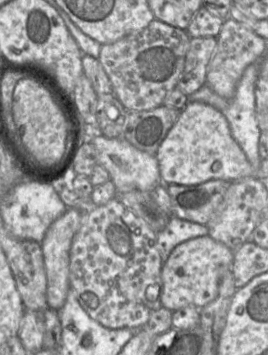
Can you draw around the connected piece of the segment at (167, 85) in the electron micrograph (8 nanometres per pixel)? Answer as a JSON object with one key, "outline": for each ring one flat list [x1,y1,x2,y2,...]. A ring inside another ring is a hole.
{"outline":[[154,19,146,28,138,32,129,34,114,43,101,45,98,60,111,82,113,94,128,111,153,110,163,105,165,97,176,87,183,72,190,39,186,30]]}

